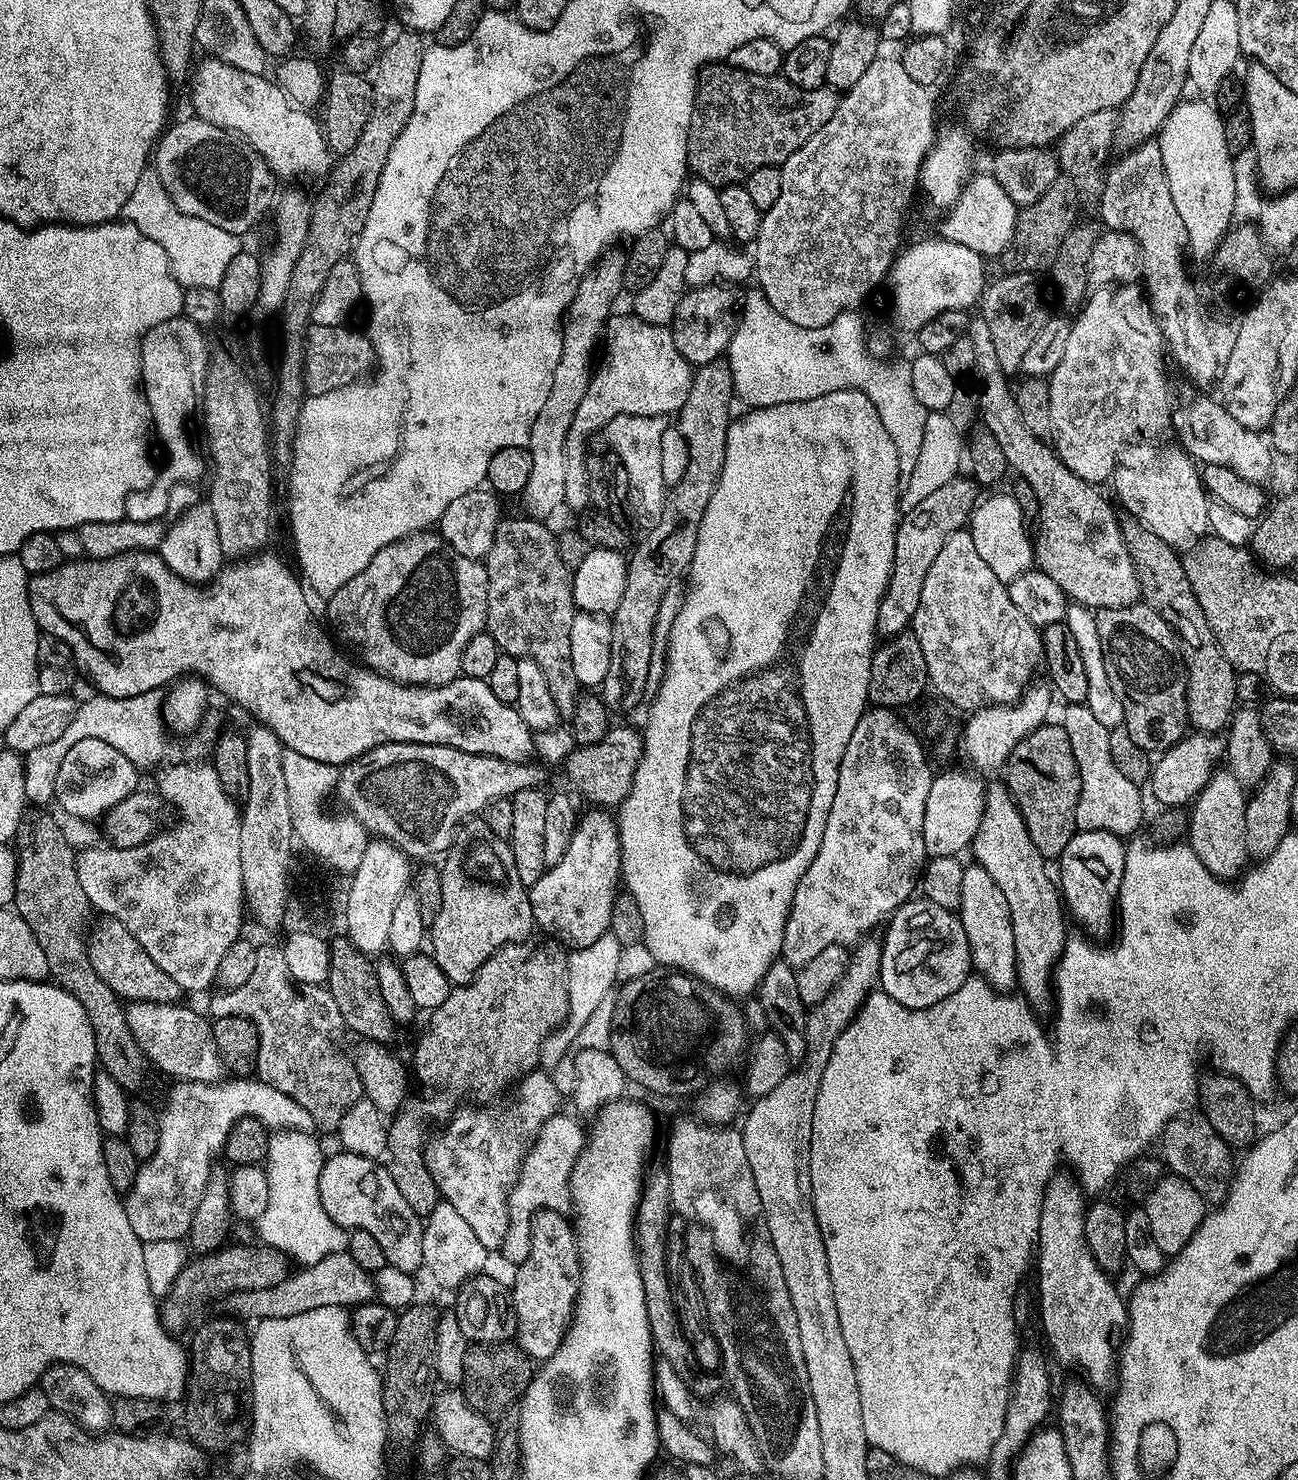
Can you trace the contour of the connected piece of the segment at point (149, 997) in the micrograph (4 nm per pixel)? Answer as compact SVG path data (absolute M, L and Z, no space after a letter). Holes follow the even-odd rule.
M101 915L91 925L90 931L86 937L88 941L88 957L90 966L98 970L98 978L114 990L121 1001L124 1002L150 1002L151 1004L176 1004L182 996L182 990L166 970L162 970L142 950L138 938L122 926L113 916ZM100 919L100 921L98 921Z

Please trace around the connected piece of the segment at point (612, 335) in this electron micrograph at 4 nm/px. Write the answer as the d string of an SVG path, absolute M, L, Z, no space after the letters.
M613 314L606 321L606 343L602 348L602 359L593 371L592 381L574 414L574 422L570 422L570 430L566 434L566 494L565 505L572 508L589 507L588 483L586 482L586 449L588 439L597 435L601 430L607 429L609 422L622 414L635 416L666 416L671 417L679 413L680 407L686 402L688 391L692 385L693 365L678 354L678 346L674 346L671 327L663 324L642 322L634 314L619 316Z

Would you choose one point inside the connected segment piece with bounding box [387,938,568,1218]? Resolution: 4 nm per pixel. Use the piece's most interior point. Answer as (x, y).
(489, 1034)

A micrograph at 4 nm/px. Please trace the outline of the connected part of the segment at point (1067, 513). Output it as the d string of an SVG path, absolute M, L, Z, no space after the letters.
M979 318L973 319L966 333L970 342L974 342L974 366L971 375L976 376L976 384L980 387L980 421L985 430L1002 446L1002 454L1006 454L1006 462L1013 473L1017 472L1028 483L1032 496L1036 499L1036 508L1040 511L1040 525L1034 528L1034 564L1041 572L1050 574L1058 586L1062 586L1064 595L1069 601L1084 604L1093 610L1101 608L1125 608L1141 599L1138 578L1134 570L1134 562L1130 558L1130 550L1126 550L1126 542L1120 529L1121 517L1112 510L1113 501L1100 493L1097 485L1078 478L1078 474L1070 471L1056 456L1056 449L1047 439L1038 437L1026 422L1022 422L1022 413L1018 411L1016 393L1010 387L1009 377L998 362L998 354L994 351L994 341L990 338L990 326Z

